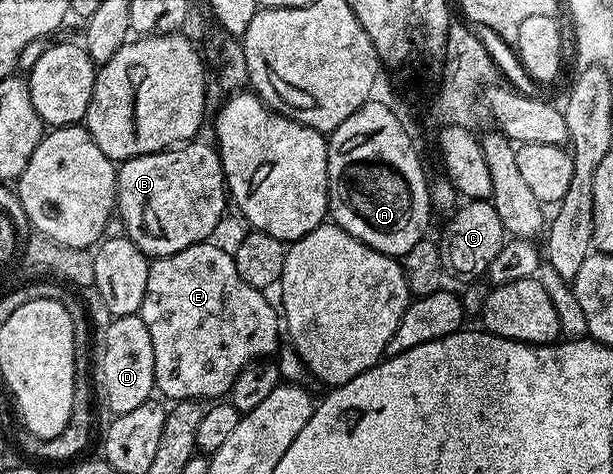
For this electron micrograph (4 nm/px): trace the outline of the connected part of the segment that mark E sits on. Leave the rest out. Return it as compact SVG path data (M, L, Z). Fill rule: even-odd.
M213 241L198 242L194 246L184 248L172 256L155 258L150 263L148 272L148 288L142 301L140 317L144 320L144 328L148 328L148 336L152 336L152 352L154 353L154 384L157 393L163 399L170 398L174 402L188 402L191 400L218 400L223 396L229 395L233 382L240 372L250 363L257 363L259 360L266 360L271 357L273 350L278 346L278 334L280 338L280 314L272 303L266 299L267 295L261 290L252 288L240 280L236 272L233 253L229 249L221 250L218 246L213 246Z

